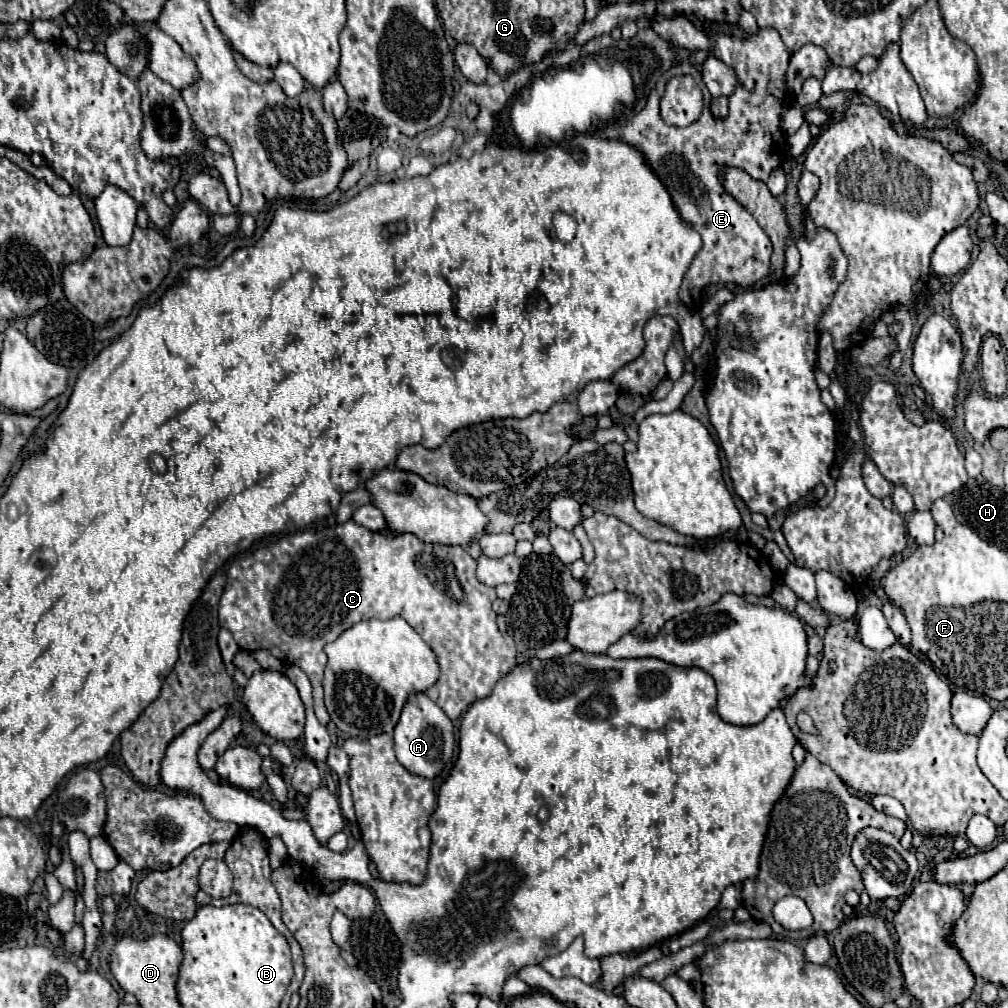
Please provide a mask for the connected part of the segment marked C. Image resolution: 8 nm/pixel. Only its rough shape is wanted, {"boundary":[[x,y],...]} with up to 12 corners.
{"boundary":[[354,520],[232,562],[220,626],[302,668],[404,616],[450,720],[516,666],[462,546]]}

